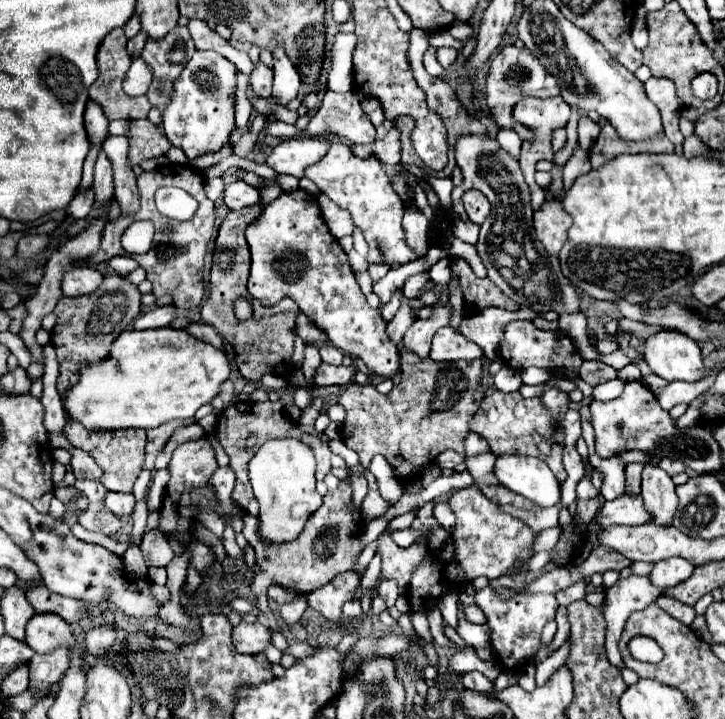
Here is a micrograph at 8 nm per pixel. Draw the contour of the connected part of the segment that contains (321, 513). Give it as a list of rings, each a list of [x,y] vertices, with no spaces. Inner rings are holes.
[[[350,478],[340,480],[338,488],[324,496],[322,506],[308,518],[304,530],[300,532],[300,536],[294,542],[286,542],[286,544],[264,544],[264,542],[260,542],[260,538],[254,532],[258,526],[256,516],[240,512],[240,518],[244,522],[242,534],[244,534],[246,542],[254,546],[256,562],[260,566],[260,574],[254,578],[252,592],[256,596],[260,596],[260,592],[264,592],[270,584],[276,582],[276,584],[290,588],[290,590],[296,590],[300,594],[310,594],[310,592],[318,590],[320,586],[328,584],[336,574],[340,574],[344,570],[352,570],[362,578],[364,568],[360,568],[356,564],[356,560],[364,550],[364,544],[360,542],[360,534],[362,534],[364,524],[360,522],[360,526],[358,526],[352,520],[352,512],[354,512],[354,504],[352,504],[352,482],[350,482]]]

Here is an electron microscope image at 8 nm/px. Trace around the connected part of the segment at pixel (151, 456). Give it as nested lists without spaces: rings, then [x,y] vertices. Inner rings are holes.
[[[194,417],[188,419],[174,420],[174,422],[166,422],[154,430],[148,430],[148,442],[146,442],[146,458],[144,458],[144,468],[146,470],[154,470],[154,460],[160,454],[160,450],[164,448],[164,444],[168,442],[170,434],[180,428],[180,426],[190,425],[197,422]]]

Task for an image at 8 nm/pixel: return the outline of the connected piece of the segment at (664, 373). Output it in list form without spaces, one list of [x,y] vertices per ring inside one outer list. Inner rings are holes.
[[[658,332],[646,340],[644,360],[660,378],[674,382],[698,382],[706,378],[700,346],[682,332]]]

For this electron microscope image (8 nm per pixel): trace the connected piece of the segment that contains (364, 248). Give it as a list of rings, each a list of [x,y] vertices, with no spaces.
[[[358,227],[354,228],[352,237],[354,240],[354,249],[366,258],[368,254],[368,245],[364,239],[364,236],[361,235],[361,230]]]

